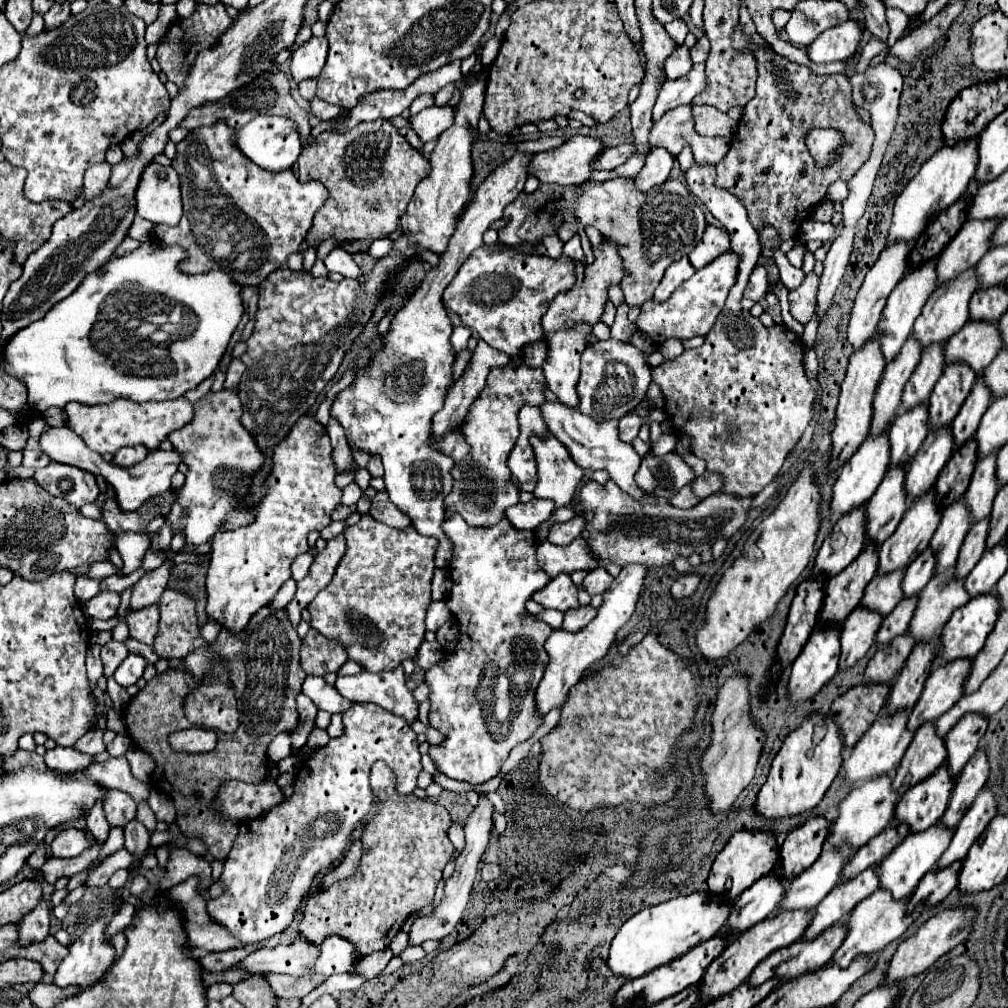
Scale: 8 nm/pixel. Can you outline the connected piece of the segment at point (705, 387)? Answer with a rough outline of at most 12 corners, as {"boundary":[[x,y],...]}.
{"boundary":[[715,166],[685,174],[739,256],[695,350],[653,382],[675,436],[757,496],[815,402],[805,346],[741,306],[761,254]]}

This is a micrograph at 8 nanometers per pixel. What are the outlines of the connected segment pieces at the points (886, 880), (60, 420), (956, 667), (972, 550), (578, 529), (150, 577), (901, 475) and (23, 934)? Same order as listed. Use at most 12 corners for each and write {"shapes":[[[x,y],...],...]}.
{"shapes":[[[953,828],[909,834],[879,866],[881,888],[907,898],[937,866]],[[51,407],[43,413],[48,425],[61,427],[67,422],[64,410]],[[973,658],[931,670],[909,714],[909,730],[939,718],[961,698]],[[989,518],[969,528],[957,560],[965,578],[987,548]],[[583,516],[559,522],[549,532],[555,546],[571,544],[585,528]],[[171,564],[145,572],[133,586],[129,610],[159,602]],[[887,470],[867,502],[867,540],[881,546],[901,522],[905,470]],[[45,900],[19,924],[17,946],[49,936]]]}

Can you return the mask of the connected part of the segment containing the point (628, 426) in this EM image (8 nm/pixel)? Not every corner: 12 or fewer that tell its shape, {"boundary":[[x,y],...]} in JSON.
{"boundary":[[639,416],[619,420],[619,438],[633,442],[641,428]]}

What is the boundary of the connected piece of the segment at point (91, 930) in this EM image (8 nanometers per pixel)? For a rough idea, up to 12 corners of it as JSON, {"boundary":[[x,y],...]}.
{"boundary":[[97,920],[69,946],[53,984],[87,988],[115,962]]}

